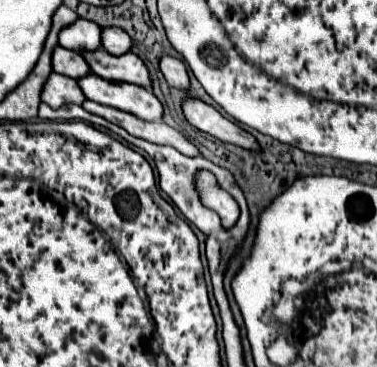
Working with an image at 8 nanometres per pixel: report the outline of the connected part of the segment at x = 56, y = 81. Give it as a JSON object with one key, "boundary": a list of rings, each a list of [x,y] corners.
{"boundary":[[[51,73],[49,79],[43,85],[41,101],[47,103],[49,107],[57,109],[57,107],[61,107],[65,103],[81,105],[85,101],[85,95],[83,95],[83,91],[79,91],[75,79],[59,75],[59,73]]]}

